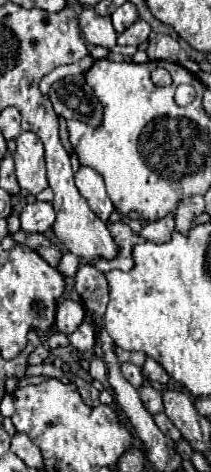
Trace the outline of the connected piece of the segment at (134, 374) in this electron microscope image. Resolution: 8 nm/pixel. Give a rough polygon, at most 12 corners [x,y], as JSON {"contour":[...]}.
{"contour":[[131,362],[121,365],[121,373],[135,389],[145,383],[141,367]]}

